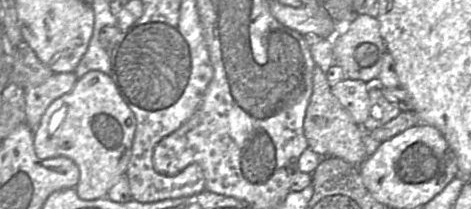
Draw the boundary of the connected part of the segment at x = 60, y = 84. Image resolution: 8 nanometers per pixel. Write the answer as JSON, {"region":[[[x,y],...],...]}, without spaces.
{"region":[[[75,72],[54,73],[44,83],[25,88],[25,123],[35,131],[50,103],[68,93],[77,79]]]}

